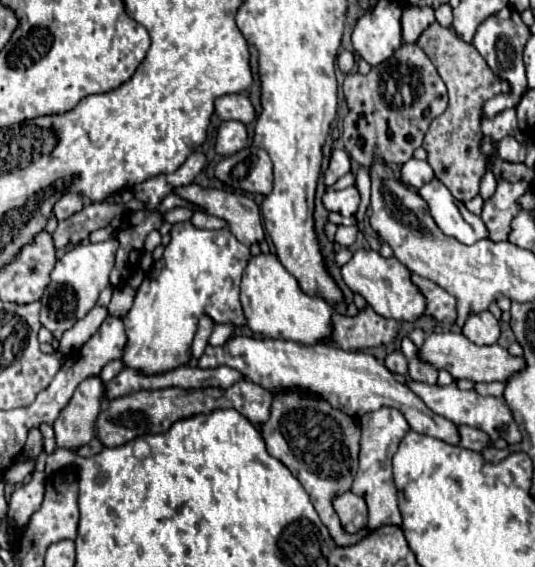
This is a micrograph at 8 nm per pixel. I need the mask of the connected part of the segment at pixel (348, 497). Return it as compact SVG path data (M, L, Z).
M346 492L346 494L338 496L334 500L334 508L336 508L336 512L338 512L340 520L342 520L342 528L346 532L356 532L352 528L354 518L356 516L366 516L366 502L360 496L352 494L352 492Z

